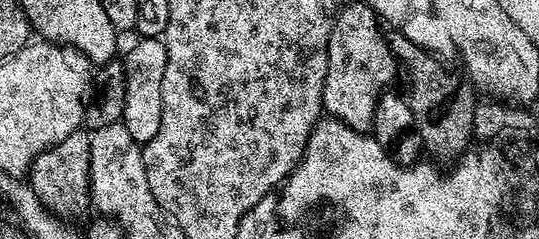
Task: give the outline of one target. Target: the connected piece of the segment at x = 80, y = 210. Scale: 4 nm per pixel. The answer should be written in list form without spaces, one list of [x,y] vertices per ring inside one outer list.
[[[77,131],[66,135],[62,143],[42,151],[30,163],[32,169],[26,176],[27,184],[32,186],[34,195],[55,217],[69,223],[80,223],[92,209],[90,195],[90,136]]]

